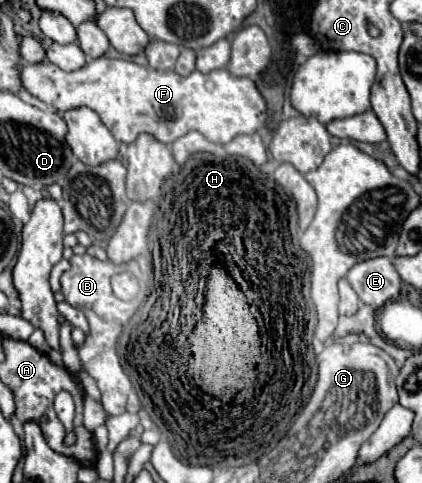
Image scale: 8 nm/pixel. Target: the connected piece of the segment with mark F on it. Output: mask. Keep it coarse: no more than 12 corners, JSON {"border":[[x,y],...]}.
{"border":[[99,57],[19,69],[39,101],[87,105],[117,141],[263,129],[255,83]]}

